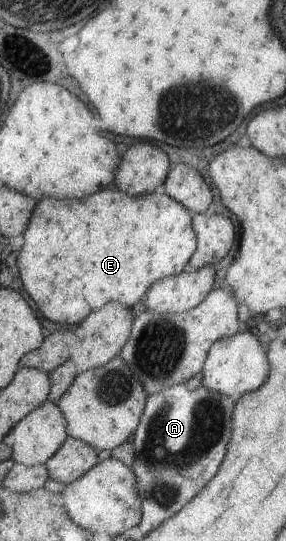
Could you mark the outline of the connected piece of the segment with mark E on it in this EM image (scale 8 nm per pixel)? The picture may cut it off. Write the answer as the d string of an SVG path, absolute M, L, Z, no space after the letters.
M104 189L79 199L42 197L32 211L23 234L24 244L16 259L22 287L34 301L37 314L52 321L54 326L60 325L60 328L76 326L88 313L110 301L126 308L132 307L154 281L179 275L188 268L196 248L192 214L168 195L154 192L130 196L118 189Z

